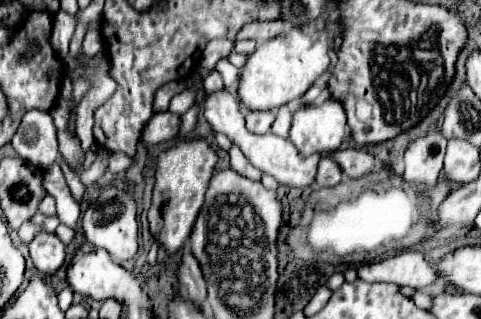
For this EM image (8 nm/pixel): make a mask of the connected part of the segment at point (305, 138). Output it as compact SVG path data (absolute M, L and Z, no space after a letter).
M324 102L322 106L302 106L294 112L290 142L300 156L336 152L346 134L346 114L340 102Z

